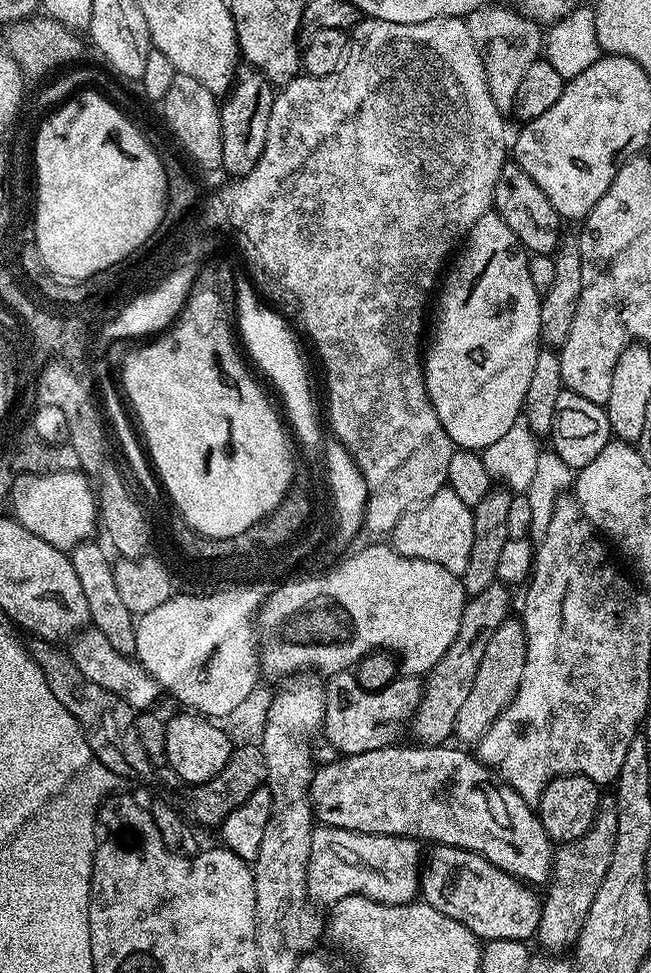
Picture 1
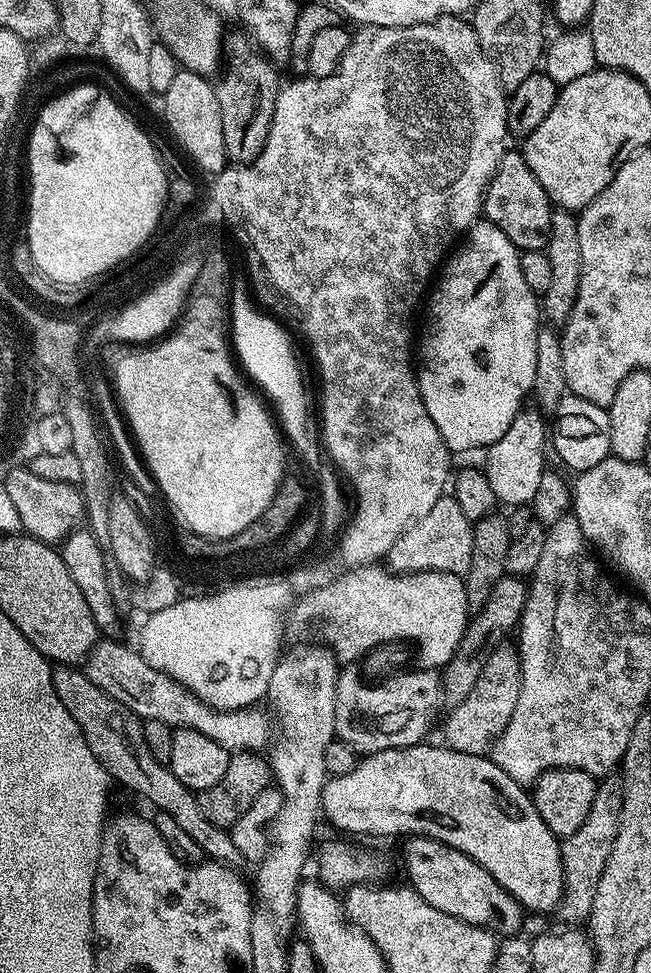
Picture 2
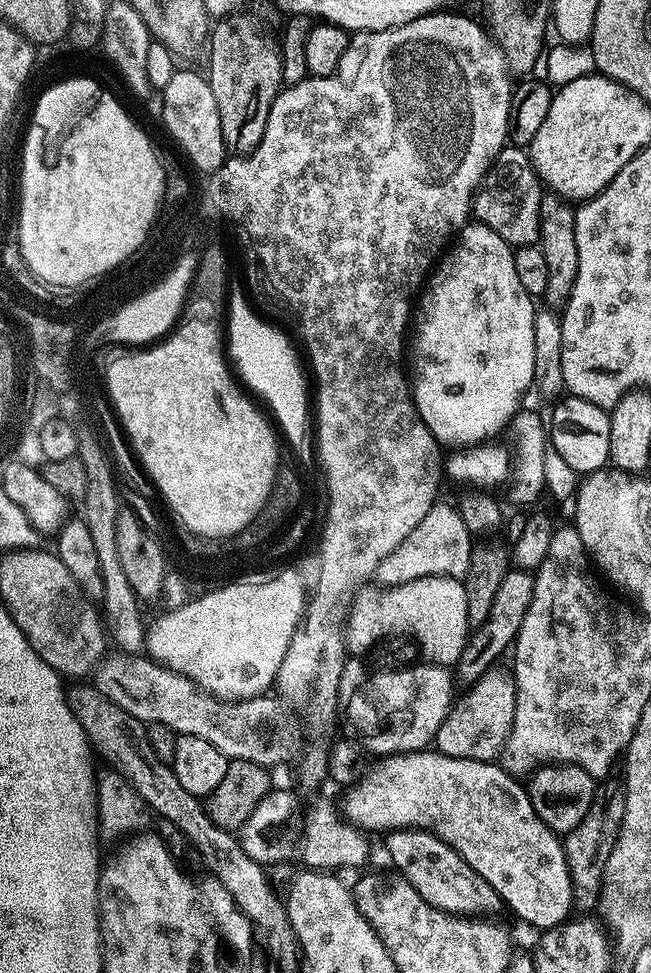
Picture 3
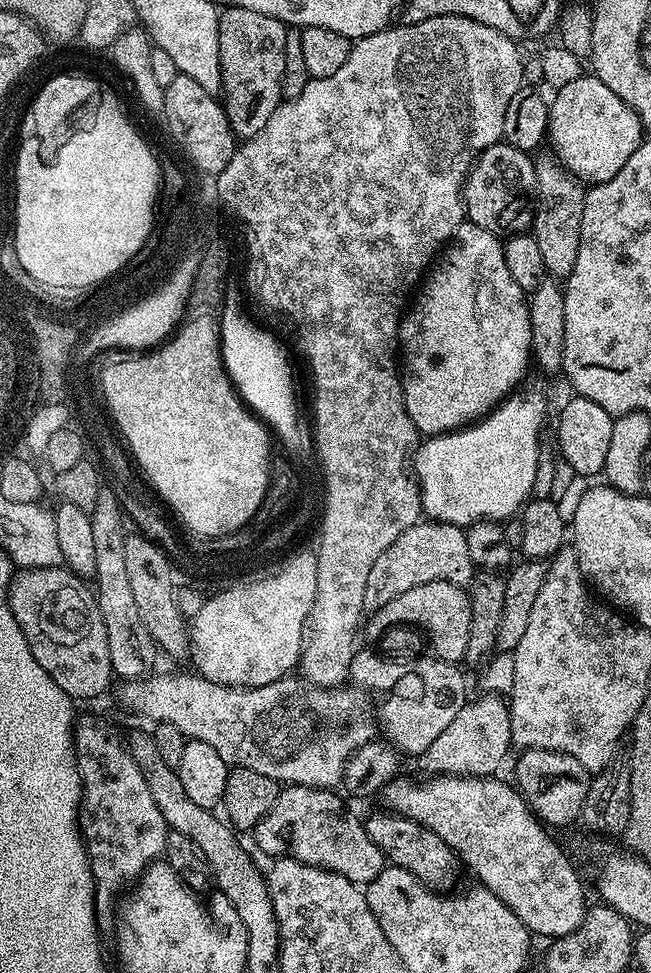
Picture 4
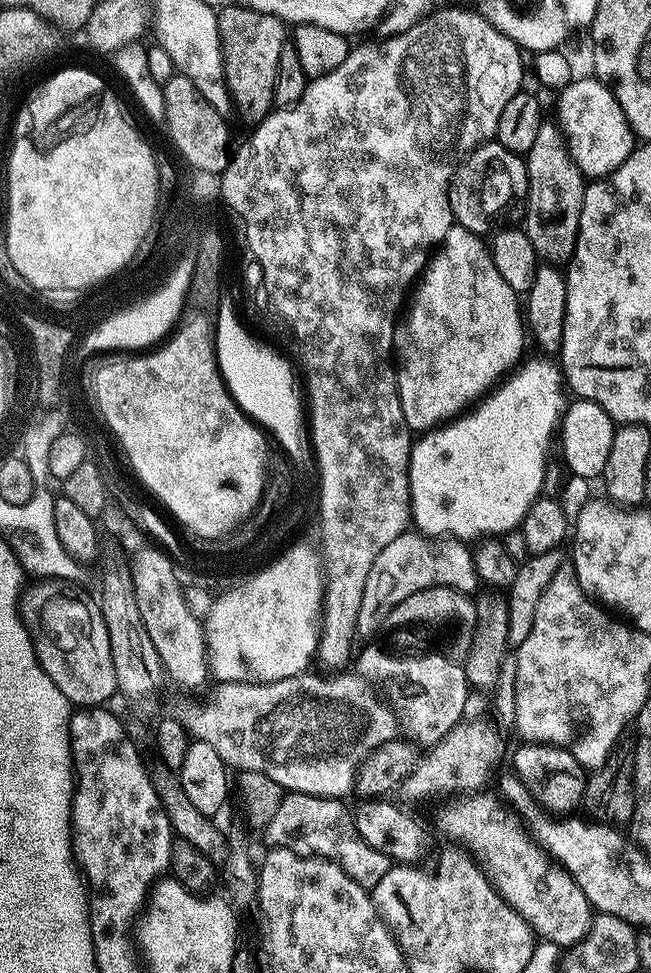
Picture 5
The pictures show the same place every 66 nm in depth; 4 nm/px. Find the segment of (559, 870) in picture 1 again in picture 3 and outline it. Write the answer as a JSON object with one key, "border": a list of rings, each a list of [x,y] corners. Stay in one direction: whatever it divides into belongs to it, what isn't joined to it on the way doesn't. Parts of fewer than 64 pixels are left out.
{"border":[[[604,778],[597,783],[596,793],[590,802],[590,810],[574,830],[570,830],[563,837],[564,857],[568,863],[568,873],[572,879],[572,898],[577,909],[592,908],[601,903],[604,887],[604,867],[614,850],[614,842],[618,842],[618,830],[622,826],[622,814],[626,814],[626,794],[624,785],[619,779]]]}

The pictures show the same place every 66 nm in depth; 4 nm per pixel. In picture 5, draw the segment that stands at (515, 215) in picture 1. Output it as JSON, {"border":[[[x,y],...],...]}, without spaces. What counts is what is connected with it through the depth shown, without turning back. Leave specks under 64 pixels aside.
{"border":[[[480,144],[455,165],[448,181],[448,201],[453,221],[477,234],[489,231],[488,223],[511,202],[515,196],[523,197],[528,191],[525,157],[511,152],[501,144]]]}

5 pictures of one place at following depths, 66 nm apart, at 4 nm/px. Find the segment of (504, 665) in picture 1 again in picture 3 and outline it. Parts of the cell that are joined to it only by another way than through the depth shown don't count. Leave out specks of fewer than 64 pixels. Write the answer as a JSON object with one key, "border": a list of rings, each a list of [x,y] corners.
{"border":[[[489,670],[479,676],[469,687],[472,689],[453,703],[450,714],[446,714],[442,726],[438,726],[435,751],[450,758],[487,762],[495,761],[503,753],[514,722],[516,682],[507,671],[496,671]]]}

